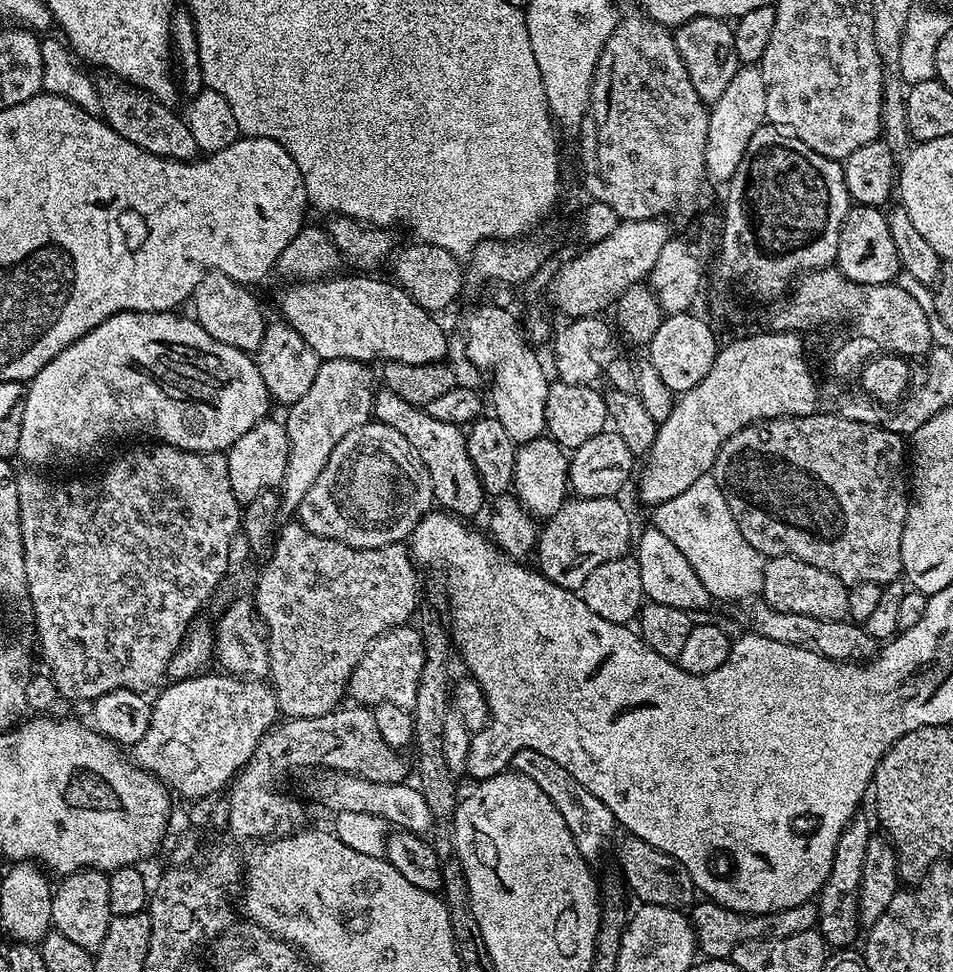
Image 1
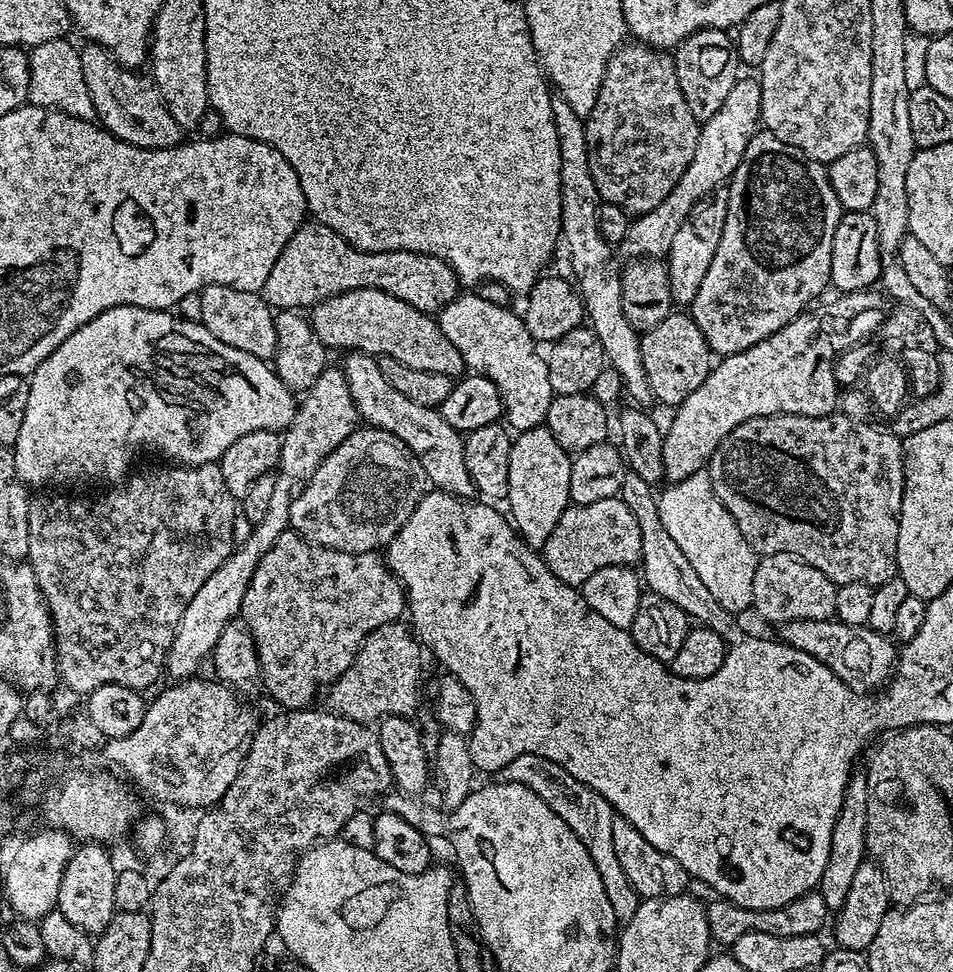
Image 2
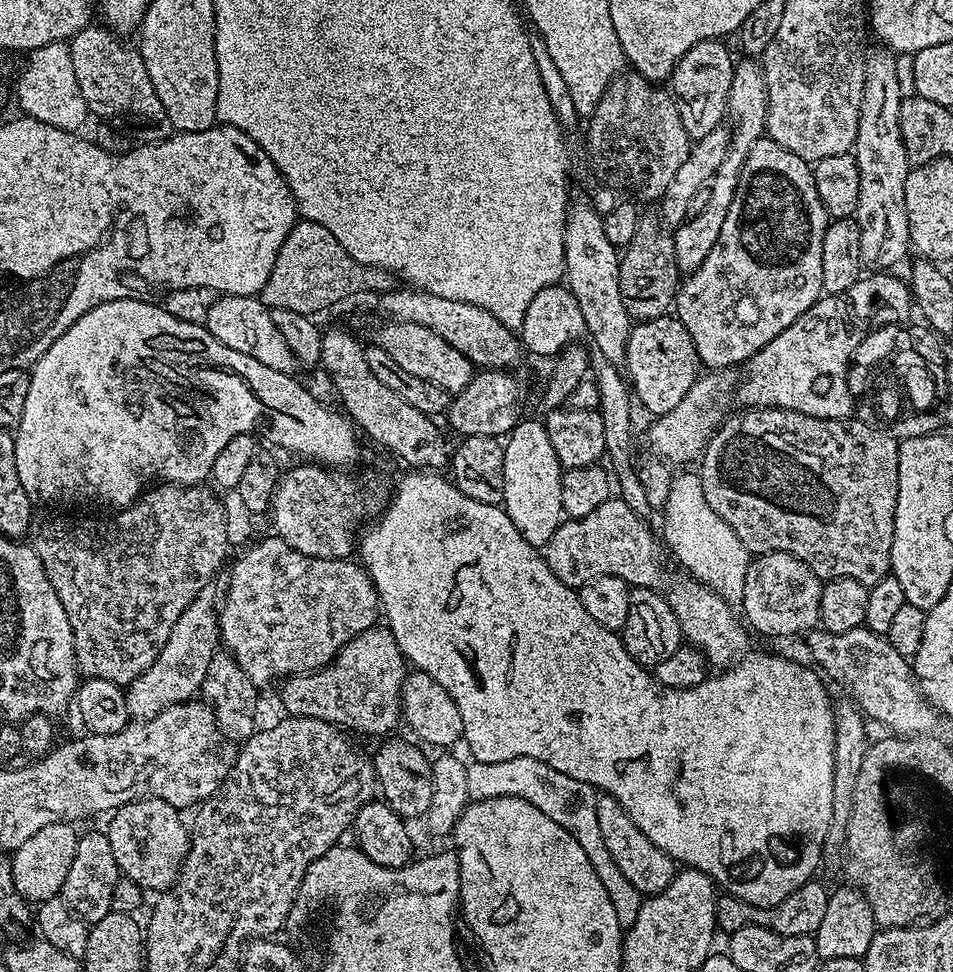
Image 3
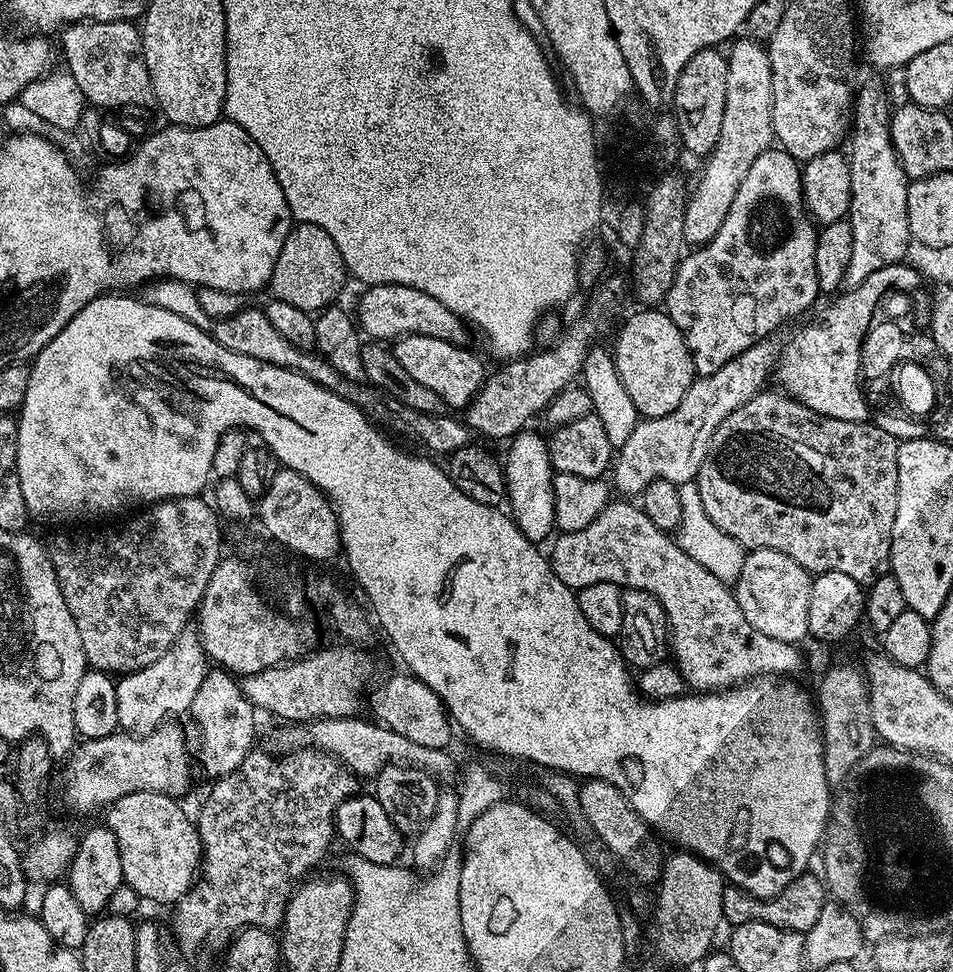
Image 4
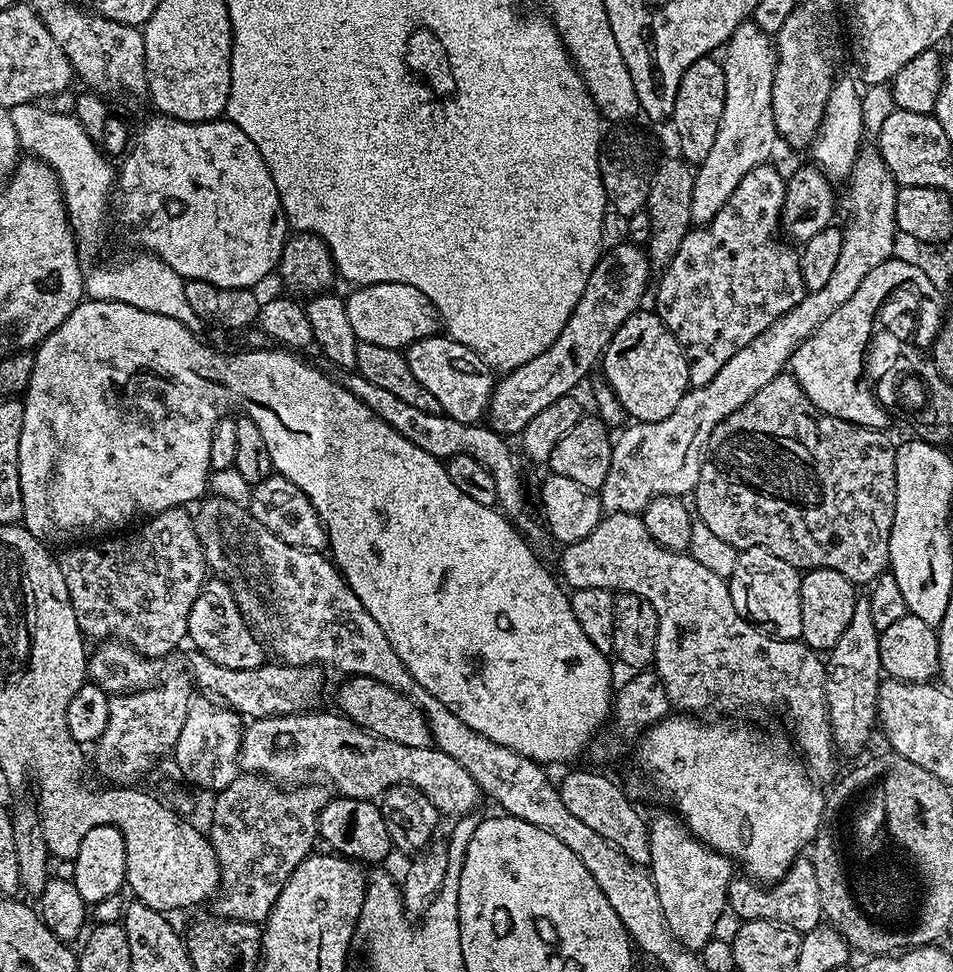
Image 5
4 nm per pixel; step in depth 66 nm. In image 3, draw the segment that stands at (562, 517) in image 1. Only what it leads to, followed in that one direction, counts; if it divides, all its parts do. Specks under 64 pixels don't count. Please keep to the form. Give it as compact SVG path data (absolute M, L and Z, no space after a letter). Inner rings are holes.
M613 498L602 502L598 510L590 510L590 514L582 518L568 518L561 522L542 555L552 573L563 584L577 590L590 582L590 578L618 576L632 588L655 588L663 592L678 618L681 637L692 647L700 649L713 669L731 665L749 651L749 629L737 613L737 617L732 613L735 612L733 605L727 604L717 592L687 574L671 576L666 569L660 568L656 540L644 524L641 516L626 506L626 502Z

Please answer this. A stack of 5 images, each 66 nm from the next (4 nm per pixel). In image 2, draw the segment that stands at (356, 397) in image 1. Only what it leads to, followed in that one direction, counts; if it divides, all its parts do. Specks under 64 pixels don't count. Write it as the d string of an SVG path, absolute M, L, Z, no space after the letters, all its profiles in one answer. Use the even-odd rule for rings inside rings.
M329 366L324 373L303 393L302 399L296 405L294 418L288 427L283 429L280 441L280 463L275 473L274 494L270 494L270 507L262 522L251 525L247 530L248 537L233 547L231 554L202 582L198 594L190 598L182 618L176 624L176 633L170 642L168 656L164 660L164 668L179 682L195 677L200 663L207 661L212 655L215 643L223 628L237 619L242 598L258 568L258 562L278 542L283 532L289 531L290 506L297 494L303 490L304 483L314 474L314 470L331 452L345 440L349 434L356 431L358 417L354 398L350 398L350 388L346 386L346 378L339 367ZM304 400L304 401L303 401Z

